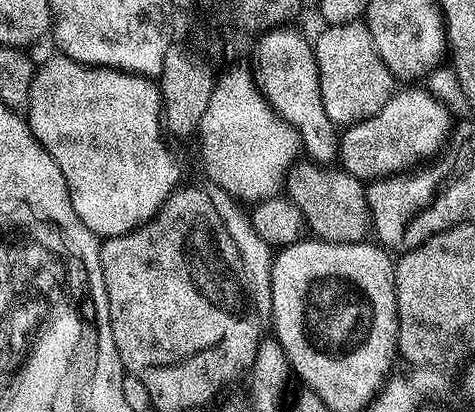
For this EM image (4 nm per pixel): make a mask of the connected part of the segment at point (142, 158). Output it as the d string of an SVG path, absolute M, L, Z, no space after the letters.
M53 53L41 67L39 64L35 68L30 85L26 118L34 137L43 145L46 153L50 153L50 157L54 157L58 169L62 169L62 177L68 186L70 201L74 205L74 213L78 213L78 217L82 217L82 225L86 225L86 229L90 229L95 235L101 237L125 235L128 231L133 231L135 227L141 227L143 223L154 219L160 212L160 206L170 198L181 182L181 180L179 181L180 171L176 168L176 159L168 152L168 147L164 144L160 89L149 76L133 75L130 71L118 71L114 67L90 67L86 63L79 63L76 59L71 59L69 55Z

